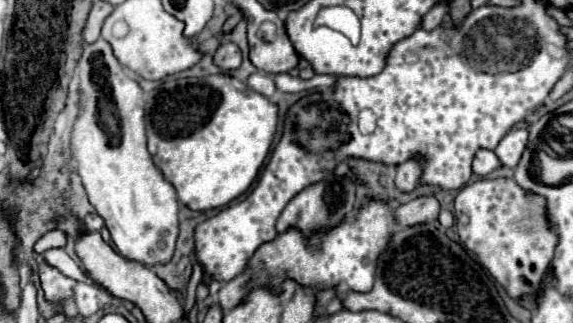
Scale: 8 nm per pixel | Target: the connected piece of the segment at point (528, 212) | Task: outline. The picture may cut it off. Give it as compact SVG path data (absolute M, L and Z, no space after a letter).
M481 178L459 190L455 218L461 242L477 254L481 266L491 272L513 300L521 300L539 288L557 246L557 236L549 228L541 196L527 194L513 178Z

